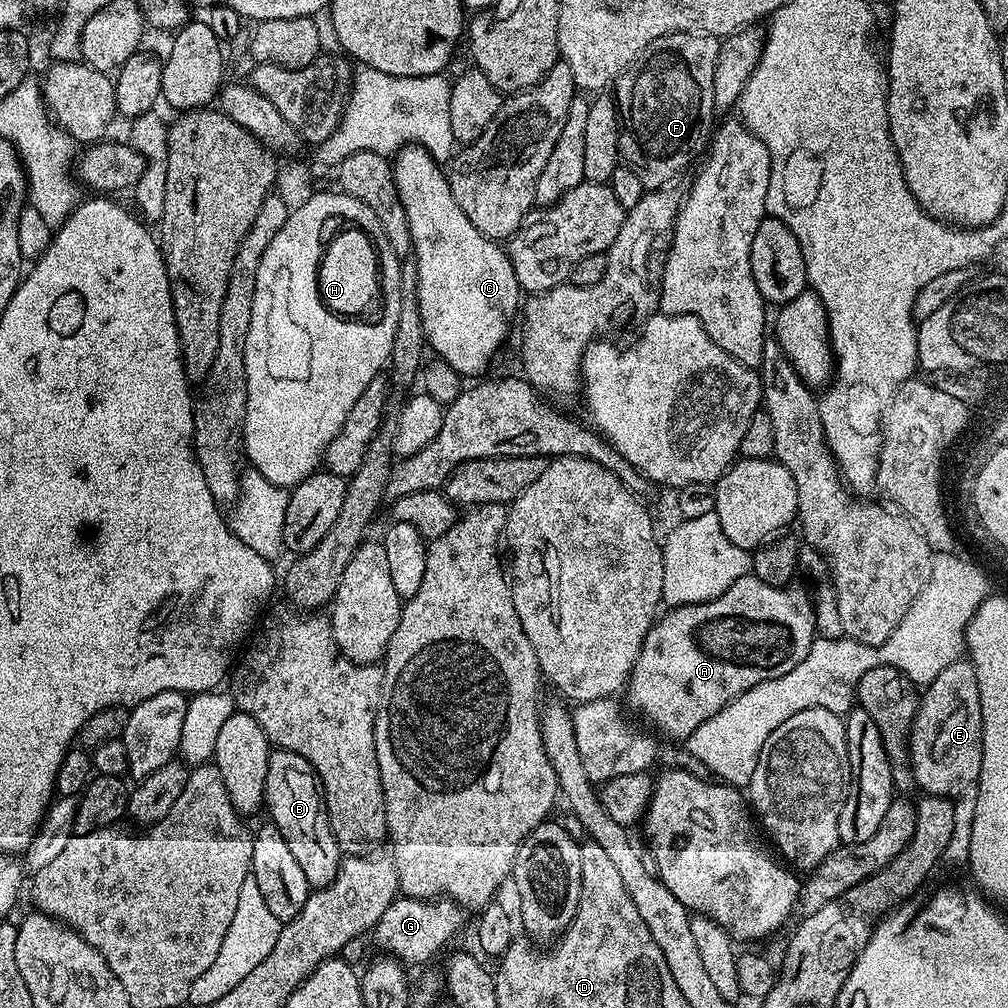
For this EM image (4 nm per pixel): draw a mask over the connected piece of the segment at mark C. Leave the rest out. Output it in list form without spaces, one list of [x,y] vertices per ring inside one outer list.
[[[408,144],[396,153],[391,165],[394,182],[398,186],[398,198],[402,198],[402,206],[406,210],[406,222],[410,222],[410,247],[416,251],[414,253],[414,259],[418,266],[418,290],[416,293],[418,294],[420,313],[422,314],[422,330],[427,347],[431,351],[433,348],[440,355],[437,357],[443,363],[449,364],[461,378],[476,376],[479,372],[487,370],[488,363],[495,358],[496,351],[503,346],[504,339],[508,336],[508,327],[511,326],[512,319],[515,316],[517,319],[518,309],[522,304],[522,289],[514,274],[514,266],[510,262],[507,251],[497,241],[491,240],[488,236],[483,236],[478,230],[478,226],[474,226],[474,222],[470,222],[470,218],[466,218],[466,214],[462,214],[462,206],[458,206],[458,202],[454,202],[454,194],[450,190],[450,182],[441,161],[435,160],[425,148],[419,148],[416,144]]]

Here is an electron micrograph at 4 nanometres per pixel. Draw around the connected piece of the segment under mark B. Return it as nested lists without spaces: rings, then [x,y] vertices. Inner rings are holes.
[[[285,748],[269,751],[264,804],[266,812],[268,808],[272,815],[269,816],[271,823],[276,825],[282,838],[286,838],[286,846],[290,846],[298,866],[302,866],[309,889],[330,887],[339,872],[342,846],[334,838],[324,793],[312,763],[302,758],[302,754],[294,754]]]

